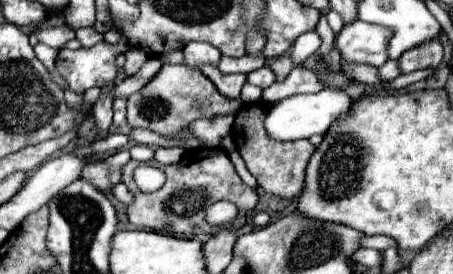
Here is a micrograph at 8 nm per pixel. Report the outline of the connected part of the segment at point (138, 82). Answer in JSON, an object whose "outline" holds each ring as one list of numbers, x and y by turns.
{"outline":[[149,58,145,64,143,64,143,68,139,70,133,76,129,76,129,78,125,78,119,86,115,86,115,98,117,96,129,96,129,94,133,94,133,92,139,92,153,76,155,76,155,72,161,68,163,64,161,64,161,60,159,58]]}

